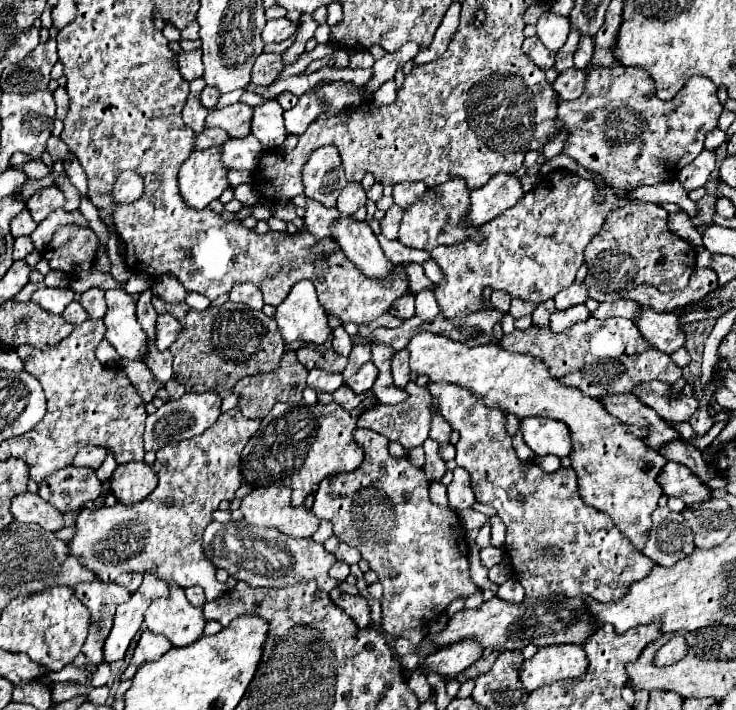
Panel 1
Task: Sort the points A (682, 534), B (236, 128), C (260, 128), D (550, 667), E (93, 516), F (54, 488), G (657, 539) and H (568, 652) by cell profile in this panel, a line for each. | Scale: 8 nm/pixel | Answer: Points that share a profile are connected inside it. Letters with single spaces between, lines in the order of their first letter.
A G
B
C
D H
E
F

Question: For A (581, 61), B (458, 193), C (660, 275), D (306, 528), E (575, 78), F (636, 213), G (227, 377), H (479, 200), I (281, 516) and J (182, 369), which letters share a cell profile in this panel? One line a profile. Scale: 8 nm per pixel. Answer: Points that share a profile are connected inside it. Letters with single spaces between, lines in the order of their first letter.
A
B
C F
D I
E
G J
H

